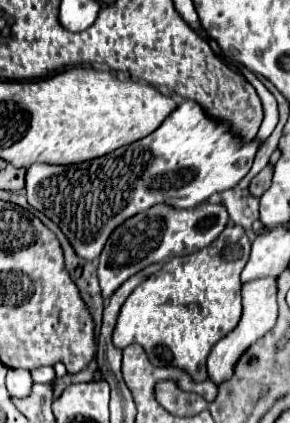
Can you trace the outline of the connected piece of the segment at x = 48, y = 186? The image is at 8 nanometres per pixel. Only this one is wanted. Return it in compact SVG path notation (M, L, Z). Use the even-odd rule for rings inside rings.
M181 102L155 132L129 146L117 148L105 156L81 164L29 166L25 174L25 196L35 210L43 212L47 218L57 222L57 226L67 236L79 258L95 262L101 256L101 250L113 230L121 226L127 218L141 214L155 204L167 204L171 208L195 208L197 204L205 202L211 194L233 188L249 172L257 150L259 146L255 140L249 144L239 142L235 136L229 134L227 124L209 120L209 116L205 116L195 102Z

